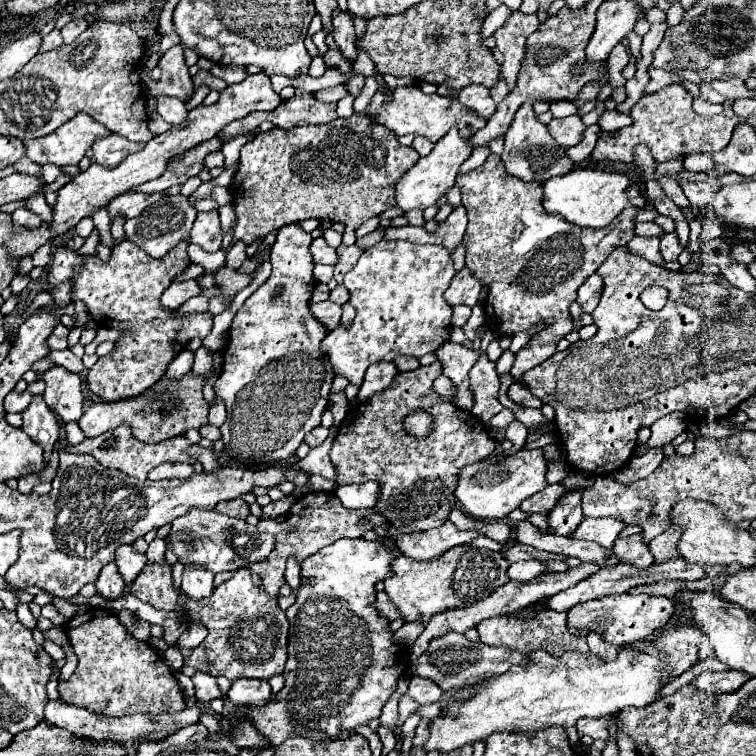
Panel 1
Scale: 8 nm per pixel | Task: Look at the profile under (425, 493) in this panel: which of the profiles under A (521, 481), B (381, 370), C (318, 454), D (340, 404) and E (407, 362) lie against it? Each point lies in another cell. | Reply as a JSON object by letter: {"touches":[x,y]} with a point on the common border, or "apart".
{"A":{"touches":[459,472]},"B":{"touches":[379,392]},"C":{"touches":[330,456]},"D":{"touches":[345,416]},"E":{"touches":[411,370]}}

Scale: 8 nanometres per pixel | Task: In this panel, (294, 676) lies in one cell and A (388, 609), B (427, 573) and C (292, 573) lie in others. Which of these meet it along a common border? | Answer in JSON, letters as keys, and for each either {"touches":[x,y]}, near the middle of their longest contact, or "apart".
{"A":{"touches":[377,610]},"B":{"touches":[390,567]},"C":{"touches":[300,580]}}

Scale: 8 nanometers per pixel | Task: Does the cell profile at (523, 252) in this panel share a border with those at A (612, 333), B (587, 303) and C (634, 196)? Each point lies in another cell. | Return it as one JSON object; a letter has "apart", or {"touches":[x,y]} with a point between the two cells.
{"A":{"touches":[608,256]},"B":{"touches":[583,283]},"C":{"touches":[577,224]}}

